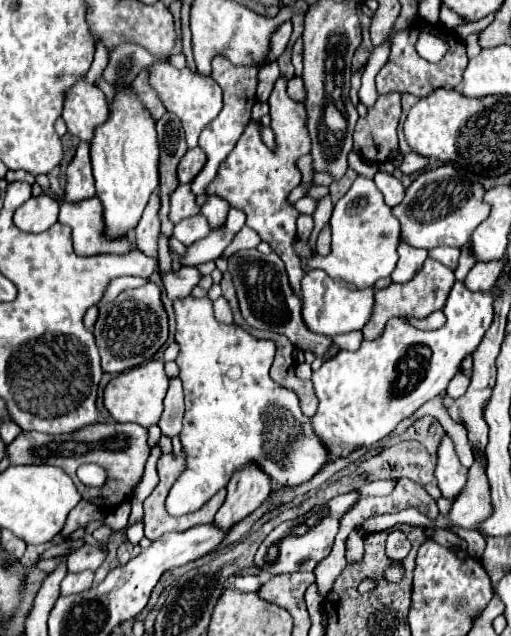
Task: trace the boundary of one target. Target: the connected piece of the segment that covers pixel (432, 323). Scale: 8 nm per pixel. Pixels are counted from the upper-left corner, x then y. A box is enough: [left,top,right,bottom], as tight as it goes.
[409,311,445,329]

